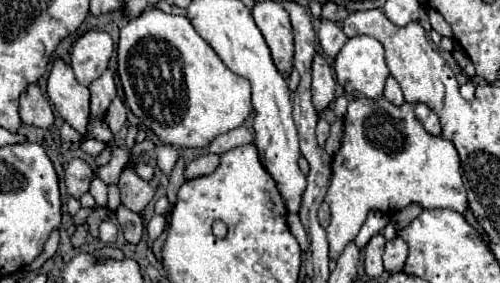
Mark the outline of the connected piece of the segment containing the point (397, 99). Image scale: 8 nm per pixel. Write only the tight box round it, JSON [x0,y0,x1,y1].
[383,76,405,104]

